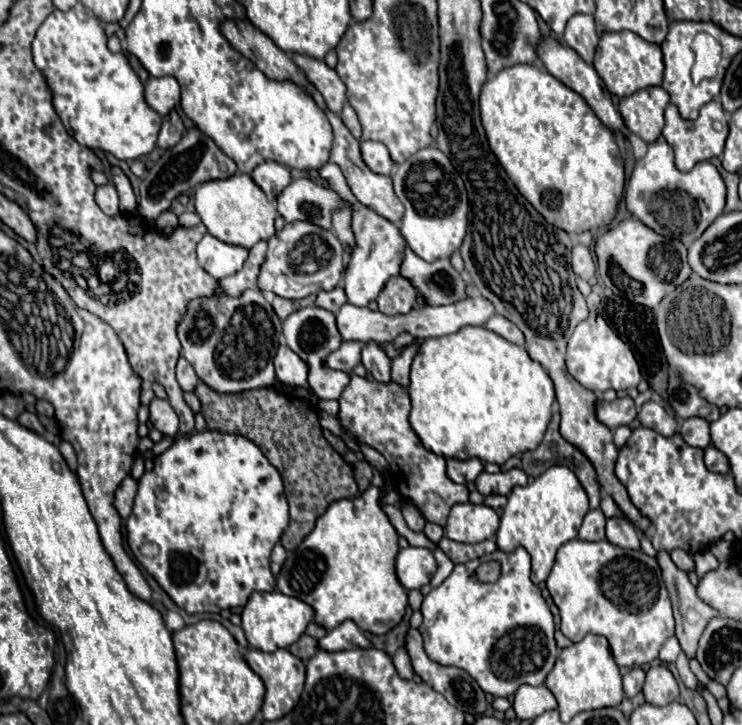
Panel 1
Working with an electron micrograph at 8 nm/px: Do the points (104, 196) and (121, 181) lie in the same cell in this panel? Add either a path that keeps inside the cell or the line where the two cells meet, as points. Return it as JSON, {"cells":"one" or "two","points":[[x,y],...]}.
{"cells":"two","points":[[111,182],[114,183],[115,188],[119,193],[121,213]]}

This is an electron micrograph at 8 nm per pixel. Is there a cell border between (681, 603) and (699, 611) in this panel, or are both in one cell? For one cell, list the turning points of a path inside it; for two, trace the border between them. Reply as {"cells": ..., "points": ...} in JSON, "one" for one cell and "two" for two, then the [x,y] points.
{"cells":"one","points":[[692,604]]}

